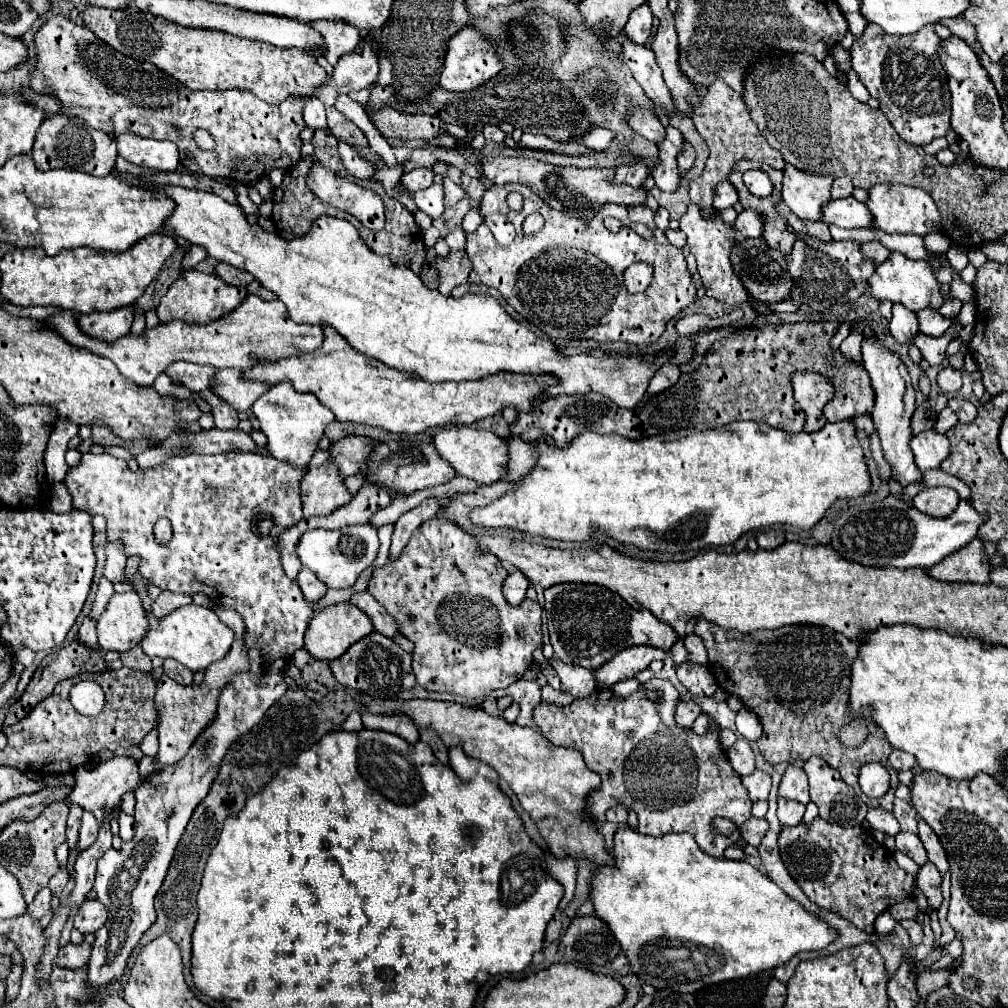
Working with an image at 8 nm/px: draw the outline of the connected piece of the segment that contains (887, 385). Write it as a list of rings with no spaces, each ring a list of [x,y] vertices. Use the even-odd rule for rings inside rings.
[[[876,338],[862,342],[862,360],[864,360],[864,366],[870,374],[870,378],[872,378],[872,388],[876,392],[872,420],[874,420],[874,428],[878,432],[880,444],[882,444],[884,458],[892,466],[892,478],[896,482],[900,482],[902,486],[920,484],[922,472],[916,468],[914,456],[910,450],[910,440],[912,440],[910,418],[916,410],[916,404],[914,404],[916,396],[914,396],[914,388],[910,382],[910,374],[908,374],[906,366],[900,362],[900,358],[894,352],[890,352],[888,348],[884,348]]]

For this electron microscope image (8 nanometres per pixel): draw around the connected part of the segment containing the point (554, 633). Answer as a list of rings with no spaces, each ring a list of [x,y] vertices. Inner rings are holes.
[[[556,584],[544,590],[544,610],[548,618],[550,644],[554,646],[554,658],[588,668],[596,672],[612,656],[628,646],[648,644],[662,650],[670,650],[678,640],[678,634],[664,622],[660,622],[648,610],[630,610],[618,592],[612,592],[596,584]]]

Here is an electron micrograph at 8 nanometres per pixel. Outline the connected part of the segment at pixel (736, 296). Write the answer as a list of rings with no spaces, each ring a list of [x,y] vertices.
[[[690,204],[688,212],[680,218],[680,230],[686,232],[686,236],[688,236],[688,248],[690,248],[690,252],[696,258],[698,274],[700,274],[702,284],[706,288],[706,296],[716,298],[716,300],[720,300],[720,302],[724,302],[728,306],[740,306],[740,304],[748,302],[750,300],[748,292],[742,286],[740,278],[734,274],[732,264],[728,260],[730,246],[734,244],[734,230],[732,230],[732,226],[724,224],[720,218],[714,220],[714,222],[702,220],[700,208],[696,204]]]

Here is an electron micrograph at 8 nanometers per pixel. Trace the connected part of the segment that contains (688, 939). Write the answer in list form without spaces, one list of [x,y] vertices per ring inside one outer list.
[[[620,828],[614,834],[614,842],[614,864],[602,866],[590,882],[594,914],[616,936],[628,958],[630,972],[654,988],[698,992],[708,984],[746,978],[786,964],[798,952],[822,950],[836,938],[832,926],[808,914],[766,874],[744,860],[708,856],[690,834],[664,834],[654,838],[632,828]]]

